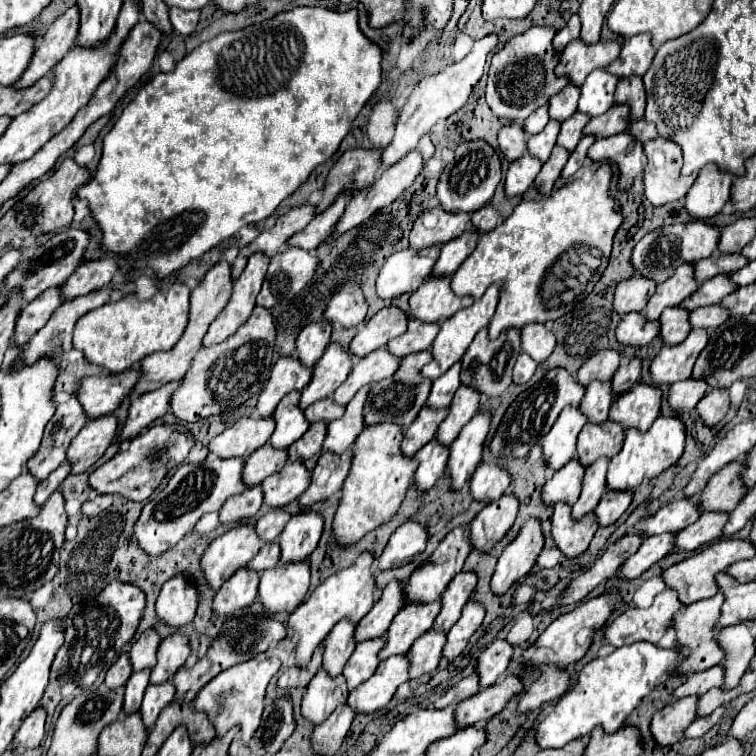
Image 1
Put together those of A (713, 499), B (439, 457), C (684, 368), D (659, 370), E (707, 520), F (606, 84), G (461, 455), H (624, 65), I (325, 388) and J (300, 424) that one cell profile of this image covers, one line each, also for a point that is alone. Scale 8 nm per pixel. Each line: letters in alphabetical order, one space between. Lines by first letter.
A
B
C D
E
F
G
H
I
J

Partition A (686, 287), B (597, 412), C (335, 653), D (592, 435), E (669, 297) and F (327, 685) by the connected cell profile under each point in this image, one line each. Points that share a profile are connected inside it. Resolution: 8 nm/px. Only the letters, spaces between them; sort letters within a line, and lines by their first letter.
A E
B
C
D
F

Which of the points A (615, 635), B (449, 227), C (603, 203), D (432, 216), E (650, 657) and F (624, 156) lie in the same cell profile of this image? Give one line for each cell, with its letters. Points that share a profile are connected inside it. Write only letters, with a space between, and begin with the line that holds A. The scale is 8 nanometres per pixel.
A
B D
C
E
F

